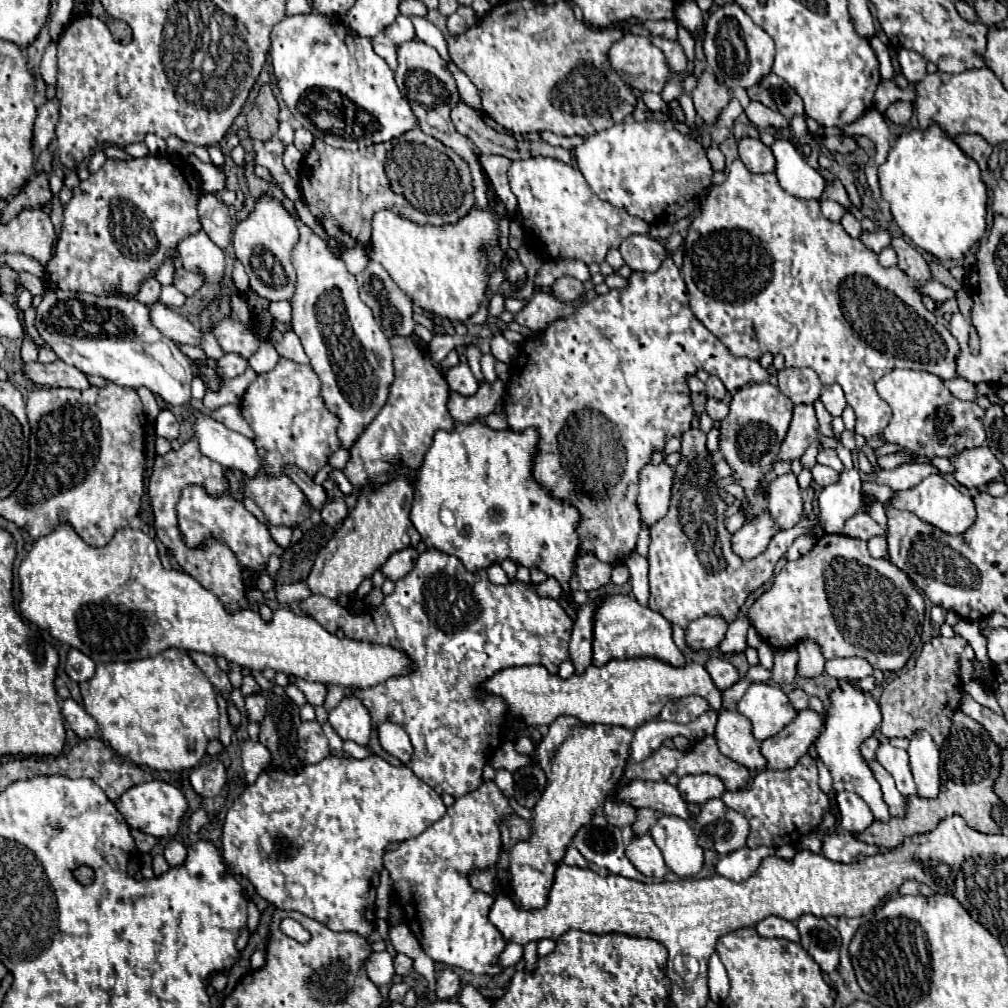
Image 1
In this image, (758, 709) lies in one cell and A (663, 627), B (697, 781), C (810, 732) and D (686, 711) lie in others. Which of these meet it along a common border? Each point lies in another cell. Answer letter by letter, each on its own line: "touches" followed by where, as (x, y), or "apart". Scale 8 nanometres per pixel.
A: apart
B: apart
C: touches (781, 729)
D: apart

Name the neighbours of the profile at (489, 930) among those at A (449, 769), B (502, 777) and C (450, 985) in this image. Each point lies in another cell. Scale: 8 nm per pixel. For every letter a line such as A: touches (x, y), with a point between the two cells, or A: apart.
A: touches (470, 790)
B: touches (500, 790)
C: touches (449, 967)

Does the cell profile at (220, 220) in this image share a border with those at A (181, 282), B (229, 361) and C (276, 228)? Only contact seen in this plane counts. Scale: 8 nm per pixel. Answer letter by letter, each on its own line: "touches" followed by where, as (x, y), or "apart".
A: apart
B: apart
C: touches (232, 231)

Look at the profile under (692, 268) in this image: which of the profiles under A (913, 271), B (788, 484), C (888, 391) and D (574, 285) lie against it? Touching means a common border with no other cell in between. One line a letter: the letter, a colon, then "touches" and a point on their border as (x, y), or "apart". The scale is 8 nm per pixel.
A: touches (910, 278)
B: apart
C: touches (885, 400)
D: apart

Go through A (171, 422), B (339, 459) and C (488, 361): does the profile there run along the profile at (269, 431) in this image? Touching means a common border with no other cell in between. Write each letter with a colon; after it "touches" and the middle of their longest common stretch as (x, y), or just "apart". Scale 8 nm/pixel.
A: apart
B: touches (332, 454)
C: apart

